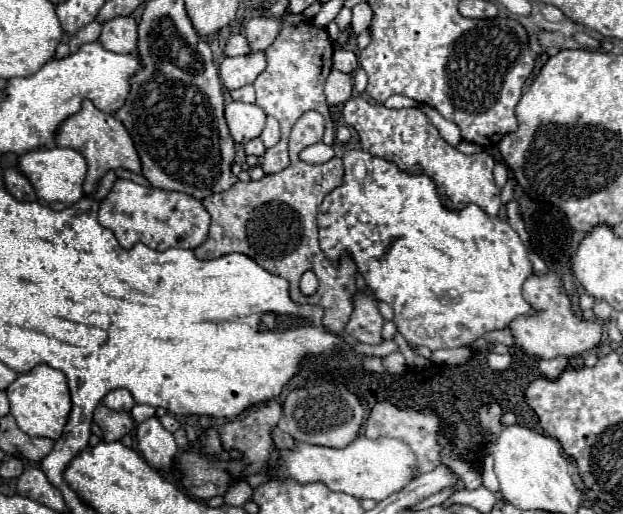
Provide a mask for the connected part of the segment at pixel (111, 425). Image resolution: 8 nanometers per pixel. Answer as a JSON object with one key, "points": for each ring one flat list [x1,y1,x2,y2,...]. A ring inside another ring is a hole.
{"points":[[98,405,94,409,94,421,104,431,104,441,118,441,118,439,122,439,124,433,134,429,134,425,130,427,130,415,128,413,112,411,106,405]]}

